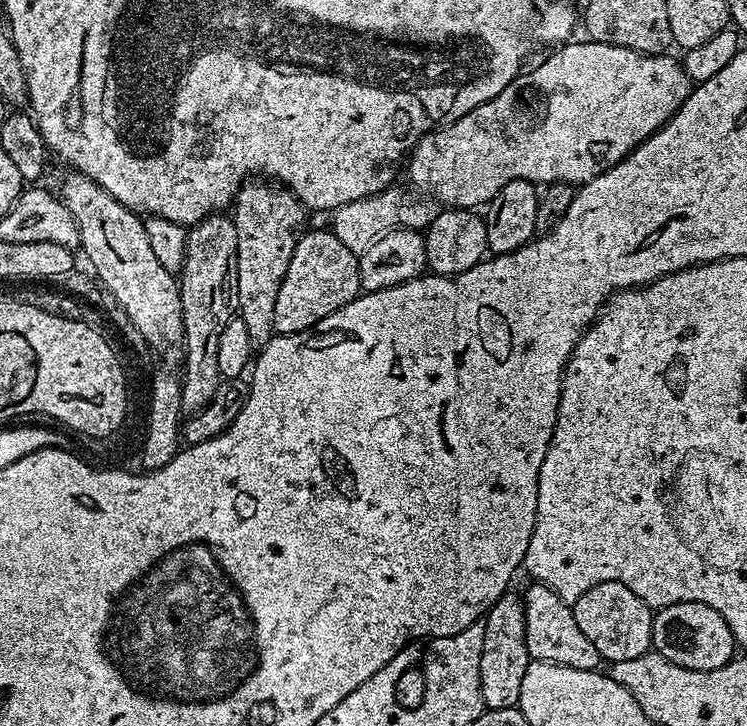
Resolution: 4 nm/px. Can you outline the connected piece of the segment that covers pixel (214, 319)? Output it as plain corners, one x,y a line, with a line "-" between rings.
213,214
187,229
184,265
180,267
178,283
182,302
182,326
184,342
182,361
184,376
180,380
180,411
191,414
202,410
214,398
222,377
218,370
218,341
226,322
237,315
238,270
235,247
237,231
233,217

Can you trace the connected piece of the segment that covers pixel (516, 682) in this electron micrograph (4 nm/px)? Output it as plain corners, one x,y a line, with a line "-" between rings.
505,594
502,598
498,598
498,602
494,602
494,606
488,613
484,620
484,641
482,642
482,664
480,666
480,686
482,688
482,698
484,699
485,709
490,708
515,708
519,705
520,695
522,694
522,677
526,675
526,666
530,662
528,654
528,643
524,641
526,638
526,626
524,625
524,604
513,594

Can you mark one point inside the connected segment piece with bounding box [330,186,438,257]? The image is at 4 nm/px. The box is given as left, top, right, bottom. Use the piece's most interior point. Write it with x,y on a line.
357,225

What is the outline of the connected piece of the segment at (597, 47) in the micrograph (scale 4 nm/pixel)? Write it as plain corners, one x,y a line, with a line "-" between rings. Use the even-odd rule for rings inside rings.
568,42
555,50
549,51
552,53
529,76
527,74
517,76
516,80
510,82
510,86
506,86
506,90
502,90
502,94
498,94
493,100
487,100
482,106
470,110
454,123
437,127
429,132
428,135
422,137
406,160
406,165
408,164
408,180
413,184
411,187
417,193
431,198
437,205
444,208
476,210
481,206
487,206
500,193
502,186
506,186
515,180
530,180
537,186
547,186
557,182
579,186
587,182
587,180
594,179
598,174
610,170
618,162
622,162
628,157
628,153
633,152
644,140
648,140
656,132
659,132
660,127
686,102
690,91
690,81
688,75
684,72
683,63
677,57
675,60
672,54
647,56
622,46
594,44
591,42
576,43

